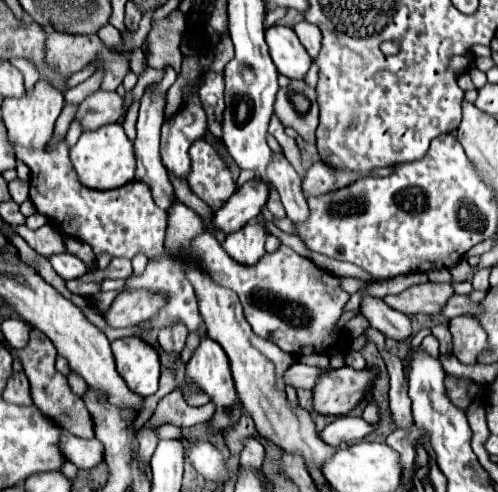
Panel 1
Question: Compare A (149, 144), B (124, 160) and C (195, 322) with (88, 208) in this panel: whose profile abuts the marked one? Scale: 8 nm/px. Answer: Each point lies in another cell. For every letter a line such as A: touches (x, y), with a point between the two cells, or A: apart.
A: touches (148, 189)
B: touches (89, 186)
C: touches (157, 257)

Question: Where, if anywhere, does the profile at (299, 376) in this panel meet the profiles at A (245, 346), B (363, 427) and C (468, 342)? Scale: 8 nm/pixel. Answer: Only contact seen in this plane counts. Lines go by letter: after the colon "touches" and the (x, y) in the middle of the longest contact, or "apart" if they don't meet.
A: touches (285, 371)
B: apart
C: apart

